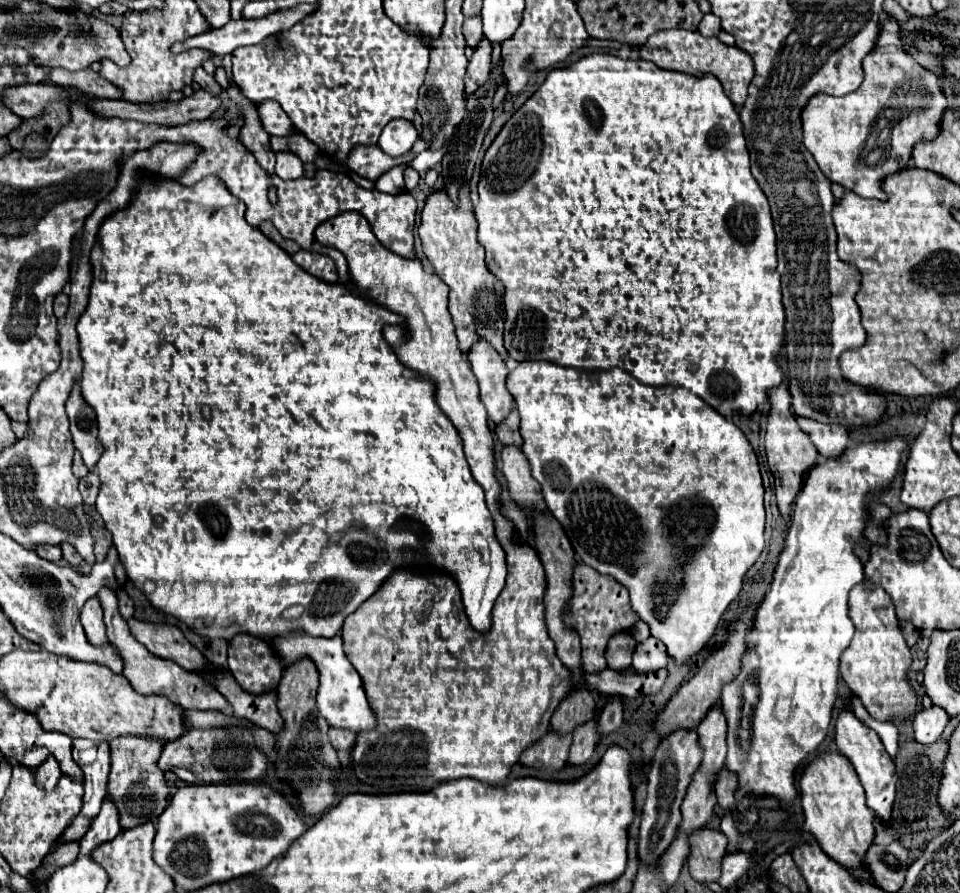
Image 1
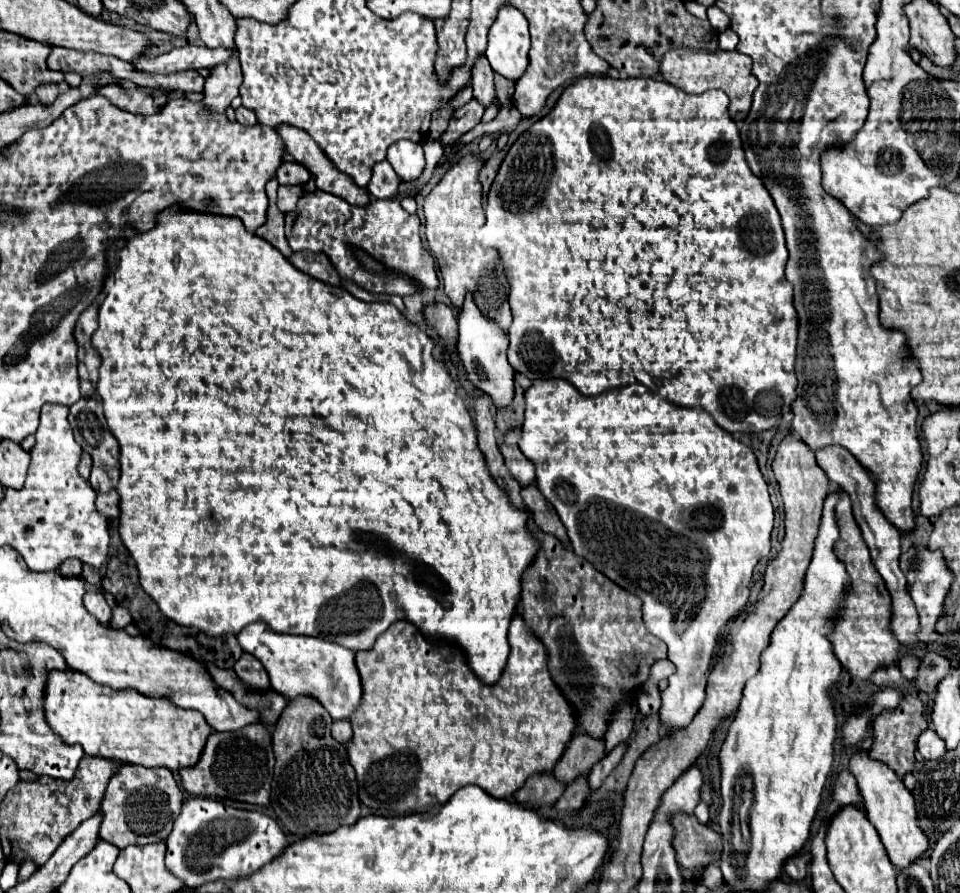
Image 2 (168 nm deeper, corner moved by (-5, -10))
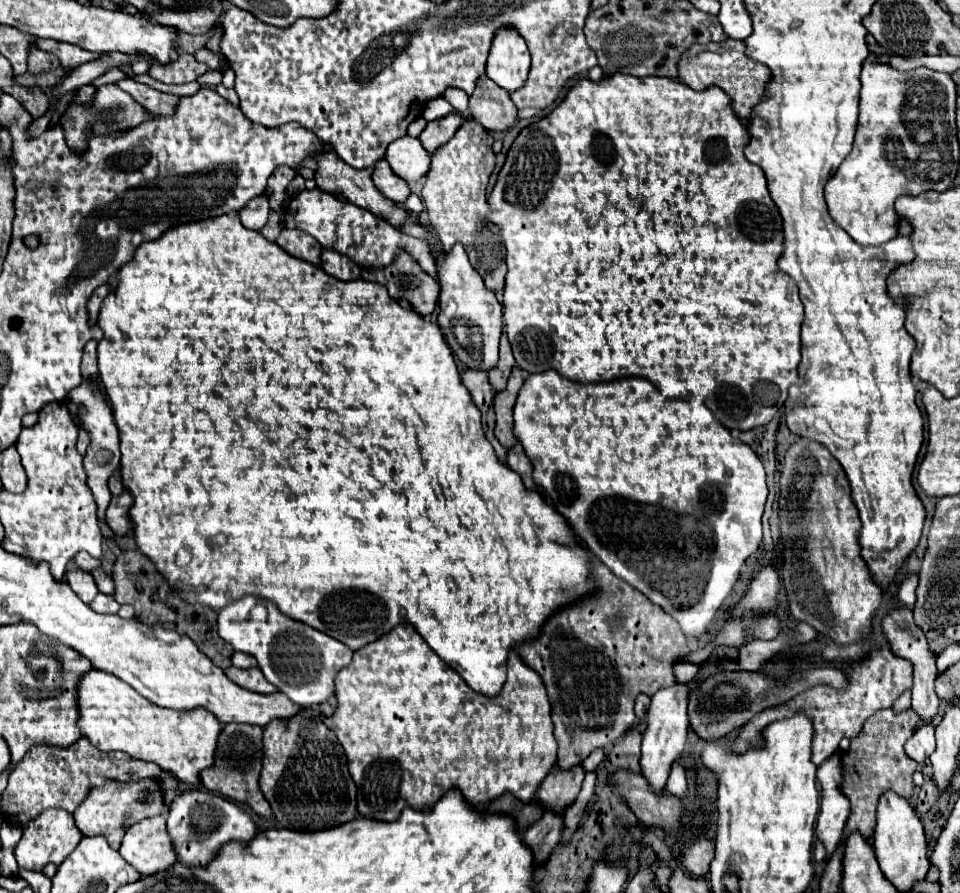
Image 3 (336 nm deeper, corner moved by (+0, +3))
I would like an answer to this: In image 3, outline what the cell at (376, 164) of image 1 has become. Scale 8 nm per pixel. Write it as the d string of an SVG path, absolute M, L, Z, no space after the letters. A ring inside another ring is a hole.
M380 159L376 165L374 165L374 173L372 173L372 181L374 185L378 187L378 191L392 199L392 201L400 201L404 203L406 197L410 195L410 187L404 179L396 177L396 173L390 169L388 161L386 159Z

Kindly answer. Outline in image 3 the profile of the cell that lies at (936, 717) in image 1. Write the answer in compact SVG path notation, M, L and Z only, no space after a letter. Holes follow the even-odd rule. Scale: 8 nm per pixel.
M922 725L920 729L914 731L910 741L906 743L906 753L916 759L918 763L926 761L930 753L934 751L934 727L932 725Z

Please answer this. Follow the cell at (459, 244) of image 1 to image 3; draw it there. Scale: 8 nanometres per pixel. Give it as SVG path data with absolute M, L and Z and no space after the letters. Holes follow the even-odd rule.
M466 119L464 125L456 131L456 135L448 143L444 143L436 153L432 153L432 165L426 173L422 201L426 205L430 225L434 227L442 243L442 249L448 253L454 247L454 243L462 243L472 267L482 275L484 285L496 293L504 287L506 249L496 225L492 225L484 217L484 211L488 211L486 183L494 169L492 141L494 139L480 123Z

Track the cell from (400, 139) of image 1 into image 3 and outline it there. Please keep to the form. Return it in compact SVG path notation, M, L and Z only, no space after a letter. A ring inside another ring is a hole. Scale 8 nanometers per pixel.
M404 135L388 145L386 161L390 163L392 171L398 177L412 183L418 181L422 175L426 175L430 167L430 153L416 137Z

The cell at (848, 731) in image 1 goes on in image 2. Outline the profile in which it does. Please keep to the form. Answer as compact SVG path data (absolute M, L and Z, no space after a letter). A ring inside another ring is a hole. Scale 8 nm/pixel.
M855 752L849 762L849 770L855 774L855 778L859 782L859 790L865 800L863 806L867 810L867 818L879 832L879 838L887 850L891 864L901 870L901 868L917 862L929 848L929 840L927 840L925 832L919 828L917 808L915 808L915 800L913 800L911 792L901 784L901 780L897 778L897 774L893 770L889 770L881 762L871 760L867 756L867 752Z

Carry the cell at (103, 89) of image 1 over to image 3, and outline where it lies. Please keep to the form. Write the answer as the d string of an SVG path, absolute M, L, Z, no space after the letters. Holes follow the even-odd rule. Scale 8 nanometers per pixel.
M130 77L126 79L120 79L116 83L120 89L124 89L128 95L132 95L148 113L152 115L166 115L166 113L172 113L172 109L176 107L176 101L178 97L176 95L170 95L170 93L162 93L162 91L156 91L144 83L138 83Z

